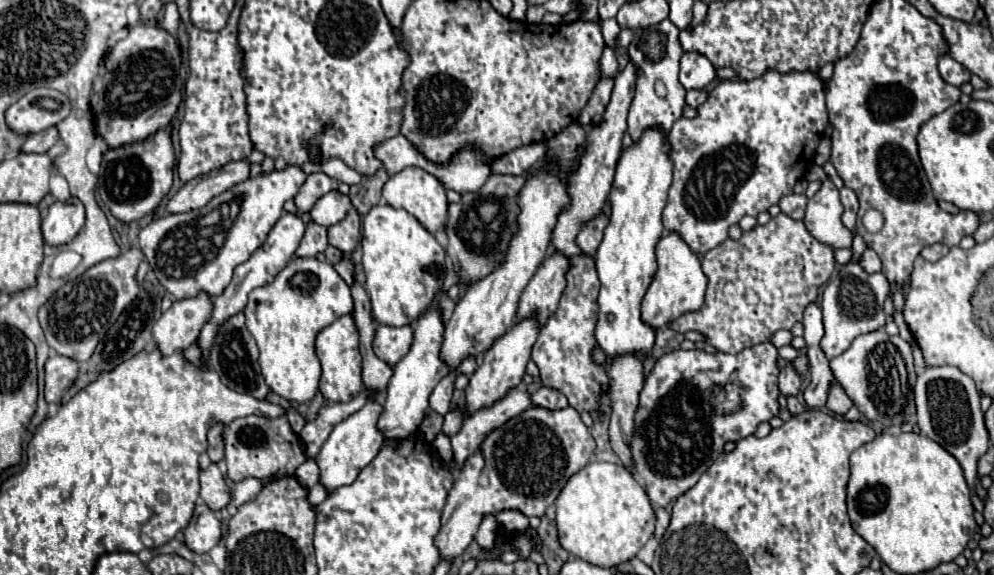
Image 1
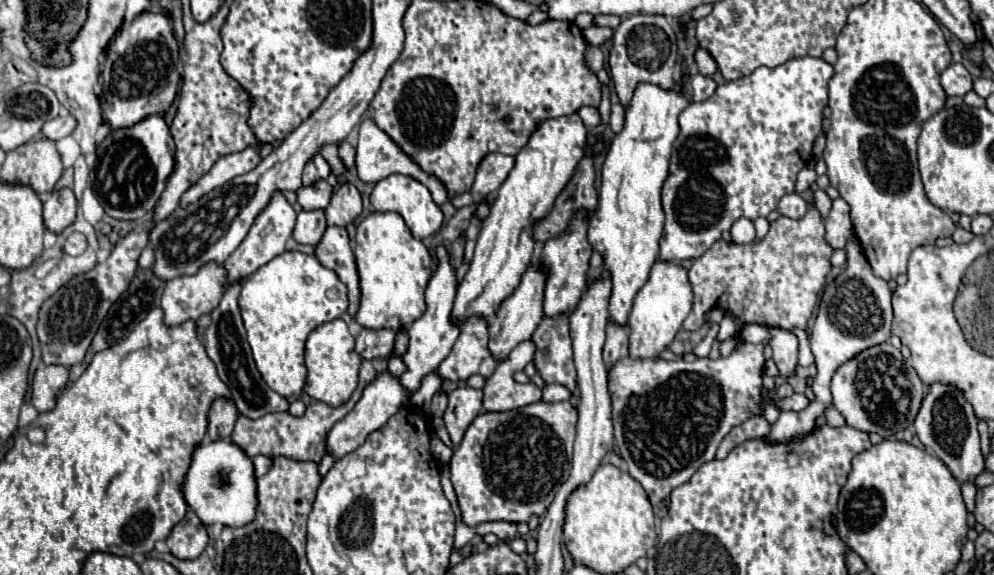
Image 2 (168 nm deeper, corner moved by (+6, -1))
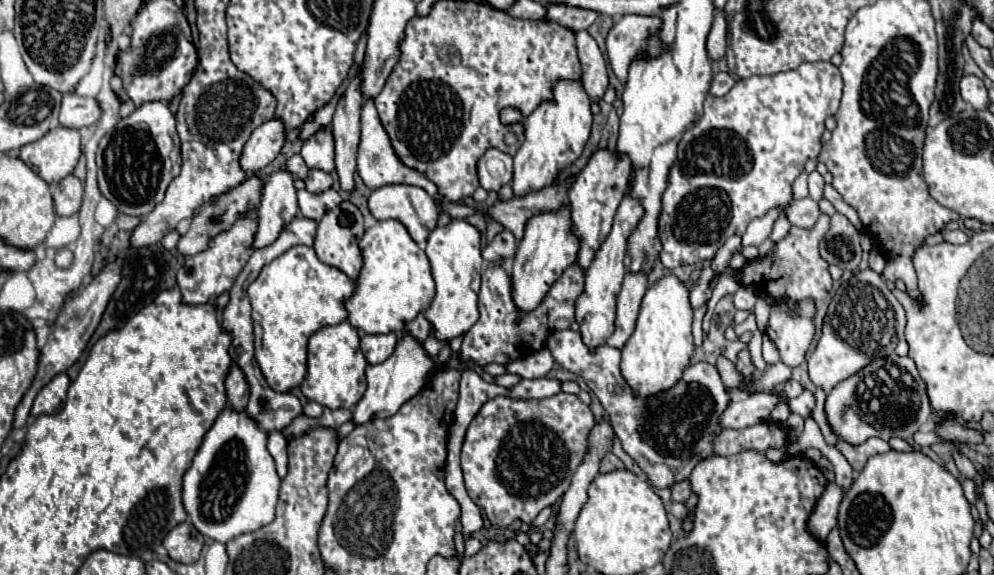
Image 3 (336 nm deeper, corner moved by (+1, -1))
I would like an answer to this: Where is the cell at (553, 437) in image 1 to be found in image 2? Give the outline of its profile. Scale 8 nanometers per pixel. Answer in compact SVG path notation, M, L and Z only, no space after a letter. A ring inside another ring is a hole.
M539 401L507 413L481 413L469 425L459 449L451 457L451 483L457 493L457 505L463 523L467 527L477 527L485 521L529 523L531 515L541 517L569 477L575 433L577 409L573 409L569 401L561 401L555 405Z

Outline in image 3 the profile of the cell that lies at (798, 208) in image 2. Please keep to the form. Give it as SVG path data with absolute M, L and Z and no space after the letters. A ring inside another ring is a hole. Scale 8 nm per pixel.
M810 197L806 199L800 199L800 201L792 201L788 205L788 221L796 227L802 227L802 229L812 229L816 219L820 215L820 209L818 209L818 203L812 201Z

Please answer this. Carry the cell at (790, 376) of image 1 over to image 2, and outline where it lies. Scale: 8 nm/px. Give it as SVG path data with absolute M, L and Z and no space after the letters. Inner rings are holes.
M769 329L769 345L773 349L773 361L779 375L789 379L797 369L797 337L785 329Z

